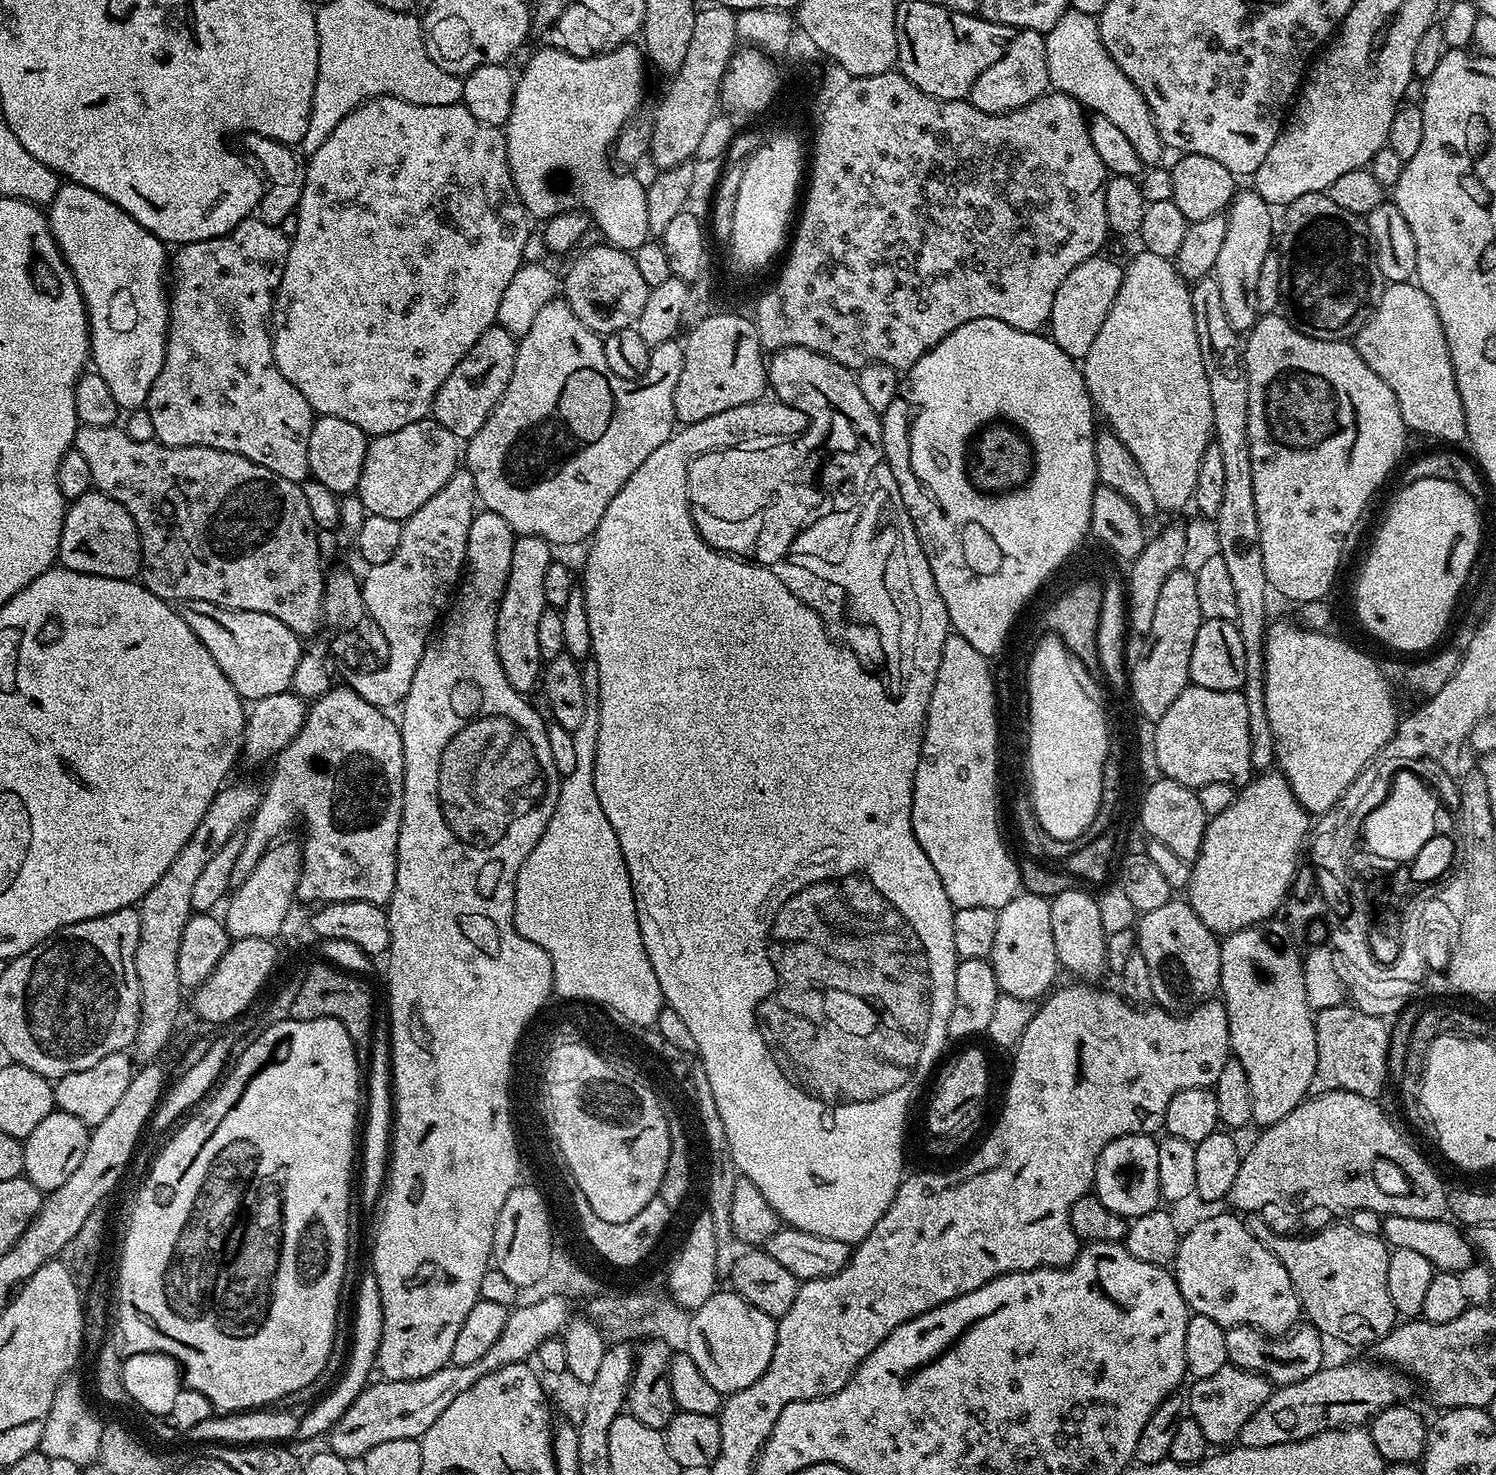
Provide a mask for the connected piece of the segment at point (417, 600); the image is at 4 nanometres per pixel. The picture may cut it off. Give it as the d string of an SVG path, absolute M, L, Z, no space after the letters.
M467 466L457 467L456 472L446 482L446 486L442 486L442 490L438 490L438 494L430 498L430 502L418 506L418 510L414 510L414 514L403 521L402 542L398 542L398 550L394 550L394 554L387 562L371 565L367 569L368 573L362 576L364 611L370 617L371 623L382 630L382 635L390 646L390 658L379 670L356 674L360 676L350 680L351 688L359 696L366 698L370 706L392 710L395 704L396 707L403 705L404 699L410 694L410 682L414 682L418 662L422 662L422 654L433 639L434 629L442 613L449 607L454 589L461 583L468 558L470 526L477 511L478 497L474 486L474 474Z

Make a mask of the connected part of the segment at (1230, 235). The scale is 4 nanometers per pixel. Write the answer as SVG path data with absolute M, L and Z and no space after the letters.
M1255 190L1237 191L1232 203L1226 209L1226 238L1222 242L1222 250L1218 250L1218 262L1214 269L1214 277L1218 289L1222 292L1222 303L1230 326L1239 334L1251 329L1258 319L1256 306L1256 287L1258 274L1262 274L1262 262L1274 248L1274 232L1272 236L1272 216L1270 206Z

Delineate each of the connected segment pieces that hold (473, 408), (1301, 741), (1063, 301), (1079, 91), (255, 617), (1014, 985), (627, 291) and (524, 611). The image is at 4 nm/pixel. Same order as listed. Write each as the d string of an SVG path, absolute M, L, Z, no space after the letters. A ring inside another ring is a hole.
M488 328L482 334L482 338L478 338L478 342L470 346L462 362L454 366L446 382L442 382L432 403L431 415L439 424L446 426L446 430L450 430L450 434L454 434L457 440L471 440L474 434L478 434L478 430L482 430L486 418L490 418L494 406L502 398L512 377L517 343L517 337L504 328Z
M1269 623L1264 641L1264 693L1270 730L1276 743L1276 764L1297 800L1309 814L1323 814L1344 792L1396 732L1396 700L1384 672L1363 652L1327 631L1314 632L1299 623Z
M1103 255L1074 266L1070 274L1058 286L1052 319L1050 321L1050 339L1068 356L1082 358L1094 346L1094 338L1098 338L1098 330L1102 330L1102 322L1106 322L1106 314L1110 314L1110 306L1114 306L1114 298L1122 286L1124 269L1112 260L1104 260Z
M1066 11L1046 33L1044 41L1049 85L1055 91L1068 93L1085 109L1095 110L1099 115L1110 118L1110 122L1114 122L1114 126L1118 126L1118 130L1130 138L1134 151L1145 166L1159 165L1166 153L1166 145L1158 134L1150 106L1146 98L1142 98L1138 86L1134 86L1134 82L1122 74L1114 58L1110 58L1106 46L1102 46L1099 19L1090 14Z
M186 600L179 605L180 617L198 634L198 642L210 650L210 658L218 662L218 670L230 678L230 686L245 702L255 702L262 698L270 698L270 694L282 694L289 691L294 678L294 670L298 670L298 662L302 655L301 637L296 635L286 622L278 622L270 614L258 614L254 610L230 610L222 606L214 606L214 602L198 602L197 600Z
M1021 891L1013 900L1006 902L1006 906L999 908L996 917L998 930L994 934L994 950L990 963L1001 993L1005 996L1013 996L1015 1000L1039 1001L1057 983L1056 972L1058 973L1060 968L1060 959L1054 946L1054 930L1050 926L1050 901L1038 894Z
M600 242L597 248L588 248L572 265L568 268L568 273L562 276L562 299L564 303L574 310L578 322L582 322L590 330L607 334L614 330L631 328L642 314L646 306L646 298L650 289L642 273L638 271L638 266L634 262L632 252L623 248L614 248Z
M516 536L512 551L512 565L504 593L500 599L496 623L496 653L502 662L510 686L525 694L541 683L542 661L538 650L538 622L548 607L545 593L546 566L554 559L553 545L540 536Z

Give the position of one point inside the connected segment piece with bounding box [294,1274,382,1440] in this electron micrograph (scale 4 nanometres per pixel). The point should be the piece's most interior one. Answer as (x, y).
(366, 1334)

